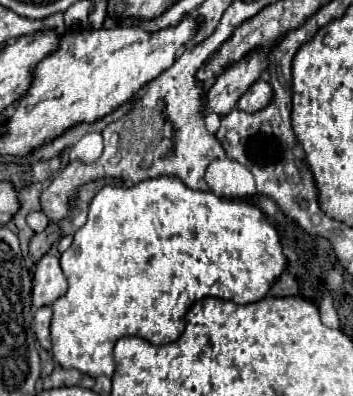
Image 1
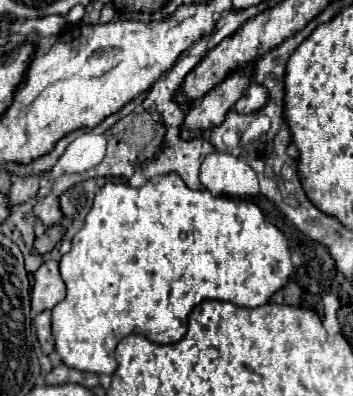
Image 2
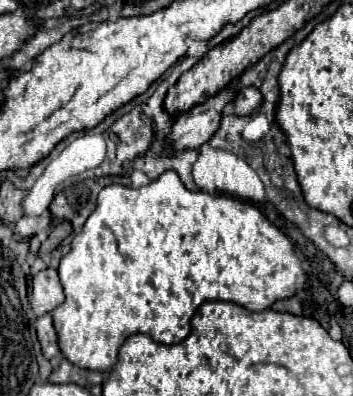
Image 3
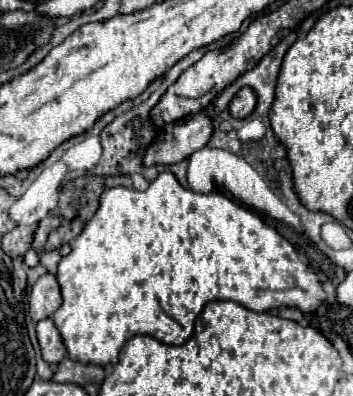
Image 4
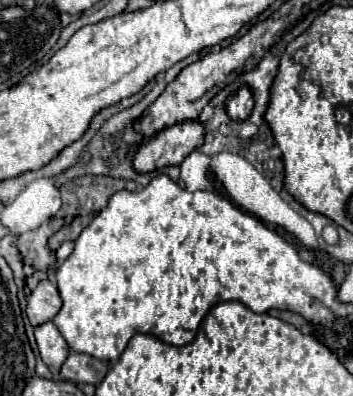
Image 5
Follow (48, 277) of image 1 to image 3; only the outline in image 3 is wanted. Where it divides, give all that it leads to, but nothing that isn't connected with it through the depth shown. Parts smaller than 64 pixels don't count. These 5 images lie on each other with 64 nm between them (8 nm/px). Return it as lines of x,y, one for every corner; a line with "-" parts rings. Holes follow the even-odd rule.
56,268
40,270
32,280
32,300
30,306
36,316
42,316
46,312
52,312
56,306
64,302
62,284
58,278

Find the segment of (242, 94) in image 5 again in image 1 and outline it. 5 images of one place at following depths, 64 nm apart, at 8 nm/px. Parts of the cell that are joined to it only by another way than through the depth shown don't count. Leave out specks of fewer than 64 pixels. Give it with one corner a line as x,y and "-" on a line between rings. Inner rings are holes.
256,80
248,92
238,100
238,106
244,110
244,112
258,112
262,108
266,108
272,100
272,86
266,82
266,80

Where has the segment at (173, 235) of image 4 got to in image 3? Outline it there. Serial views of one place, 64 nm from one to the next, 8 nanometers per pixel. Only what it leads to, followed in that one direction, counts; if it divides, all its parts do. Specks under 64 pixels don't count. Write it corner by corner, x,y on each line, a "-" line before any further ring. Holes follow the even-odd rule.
174,170
164,172
160,178
152,180
148,186
142,186
142,188
130,188
130,186
120,186
120,184
104,186
100,190
100,194
98,194
98,202
96,202
94,212
84,222
82,232
78,232
74,236
72,250
66,256
62,256
58,272
60,272
60,282
64,286
64,294
66,294
66,300
58,308
52,310
60,352
64,354
64,358
70,364
74,364
78,368
98,370
98,372
108,372
108,370
114,368
120,344
132,334
148,334
154,342
160,342
160,344
178,344
178,342
182,342
190,334
190,318
194,316
196,308
206,300
228,300
228,302
240,304
240,306
244,306
248,310
260,312
260,310
266,310
268,306
272,306
274,300
288,298
294,292
306,288
306,276
304,276
302,268
300,268
300,262
298,262
298,258
294,254
294,248
292,248
290,240
274,224
270,224
254,204
232,198
232,196
208,194
208,192
202,192
202,190
192,192
180,182
180,178
178,178
178,174

